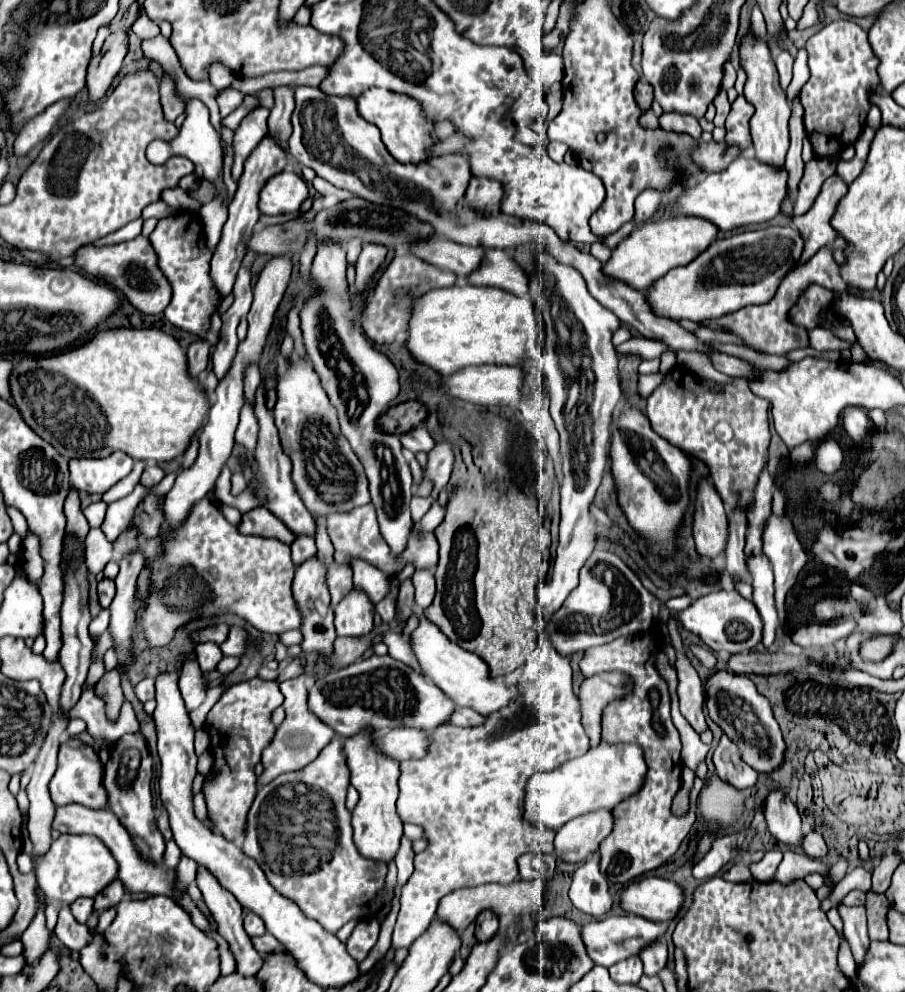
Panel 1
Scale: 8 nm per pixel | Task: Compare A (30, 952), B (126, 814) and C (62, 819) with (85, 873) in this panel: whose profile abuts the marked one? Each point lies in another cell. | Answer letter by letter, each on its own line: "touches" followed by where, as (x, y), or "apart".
A: touches (43, 892)
B: apart
C: touches (103, 844)

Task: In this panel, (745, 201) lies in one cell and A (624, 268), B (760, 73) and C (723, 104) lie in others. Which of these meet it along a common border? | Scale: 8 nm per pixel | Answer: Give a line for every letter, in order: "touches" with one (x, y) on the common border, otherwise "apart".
A: touches (698, 216)
B: touches (765, 162)
C: apart

